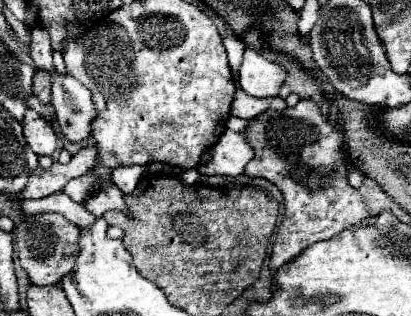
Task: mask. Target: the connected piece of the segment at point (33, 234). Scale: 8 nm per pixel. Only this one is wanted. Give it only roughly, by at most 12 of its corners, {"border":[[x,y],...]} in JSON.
{"border":[[57,212],[17,224],[19,264],[35,286],[73,272],[81,228]]}

